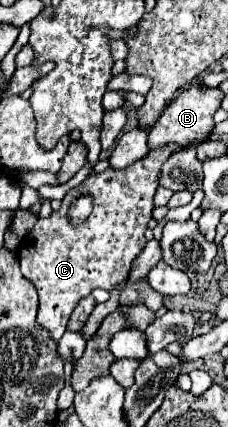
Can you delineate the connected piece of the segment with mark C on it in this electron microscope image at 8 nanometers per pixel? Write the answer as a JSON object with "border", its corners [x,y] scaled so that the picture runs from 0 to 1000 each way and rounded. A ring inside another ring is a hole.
{"border":[[[715,344],[697,354],[654,354],[654,363],[575,391],[399,405],[346,438],[294,452],[259,494],[232,494],[232,504],[206,513],[171,513],[145,541],[101,555],[83,574],[92,639],[154,667],[171,686],[162,756],[215,775],[232,799],[268,794],[303,738],[364,696],[425,672],[487,677],[504,663],[557,653],[583,607],[645,569],[627,546],[671,508],[671,457],[697,433],[706,386],[776,349],[785,344]],[[373,447],[408,457],[408,499],[373,522],[311,532],[294,485],[346,452]]]}

